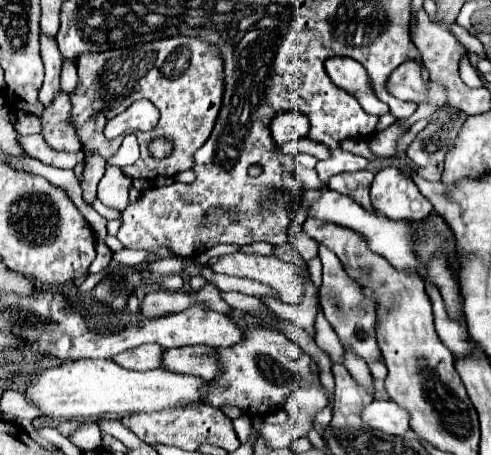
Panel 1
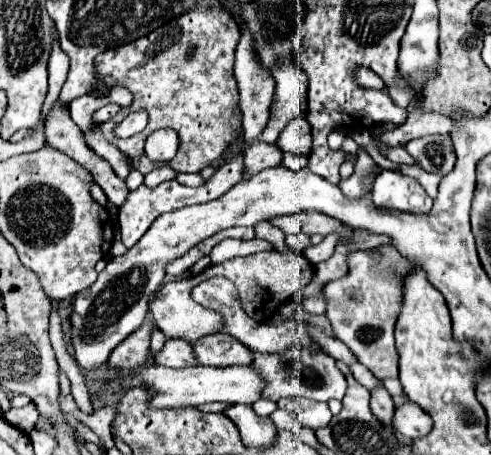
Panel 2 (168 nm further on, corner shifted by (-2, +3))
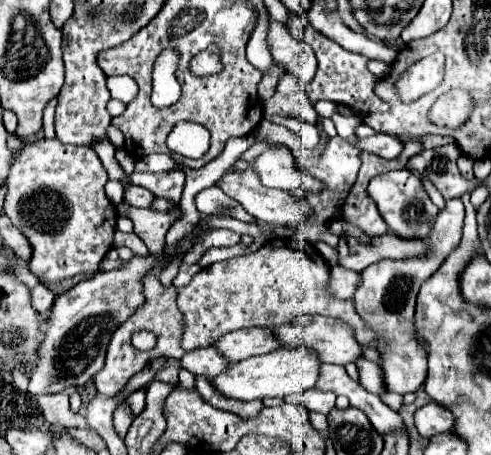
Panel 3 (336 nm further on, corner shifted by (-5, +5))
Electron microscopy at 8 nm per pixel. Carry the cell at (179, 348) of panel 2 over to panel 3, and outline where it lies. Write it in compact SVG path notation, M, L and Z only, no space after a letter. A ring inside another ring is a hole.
M200 347L186 351L180 359L182 367L188 369L194 375L204 375L204 377L214 377L214 373L222 373L226 369L226 361L222 361L222 355L214 347Z

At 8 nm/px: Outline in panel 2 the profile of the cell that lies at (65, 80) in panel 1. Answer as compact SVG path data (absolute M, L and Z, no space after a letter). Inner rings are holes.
M77 97L71 105L69 105L69 113L71 113L71 119L79 125L79 129L81 131L87 131L89 127L91 127L91 123L93 123L93 119L91 119L91 115L99 109L99 107L103 107L107 101L101 101L99 97L95 99L95 97Z

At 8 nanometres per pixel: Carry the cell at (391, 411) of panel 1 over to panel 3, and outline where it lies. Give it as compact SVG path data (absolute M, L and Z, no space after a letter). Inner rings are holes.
M432 401L432 403L420 407L414 413L414 423L416 423L418 433L422 437L430 439L434 435L440 435L440 433L450 431L450 425L454 421L452 421L450 413L446 413L446 409L442 409L442 405L434 405L434 401Z

